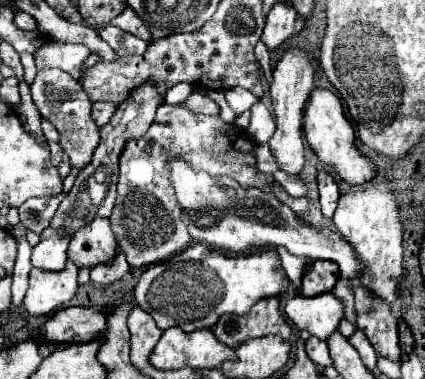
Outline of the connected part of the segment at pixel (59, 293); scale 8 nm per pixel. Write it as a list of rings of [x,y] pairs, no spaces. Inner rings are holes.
[[[67,260],[67,266],[61,272],[45,272],[41,268],[33,268],[23,300],[29,316],[47,316],[55,312],[55,308],[69,302],[79,288],[77,272],[79,268],[71,260]]]

